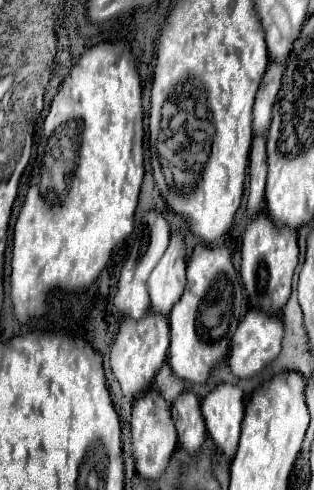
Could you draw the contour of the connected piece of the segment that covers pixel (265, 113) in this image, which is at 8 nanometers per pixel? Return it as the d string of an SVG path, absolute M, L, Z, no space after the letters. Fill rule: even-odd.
M269 62L269 68L263 76L261 88L255 98L253 106L253 130L259 136L265 136L271 126L271 110L277 98L277 92L281 88L281 76L283 76L285 66L279 66L279 62Z

